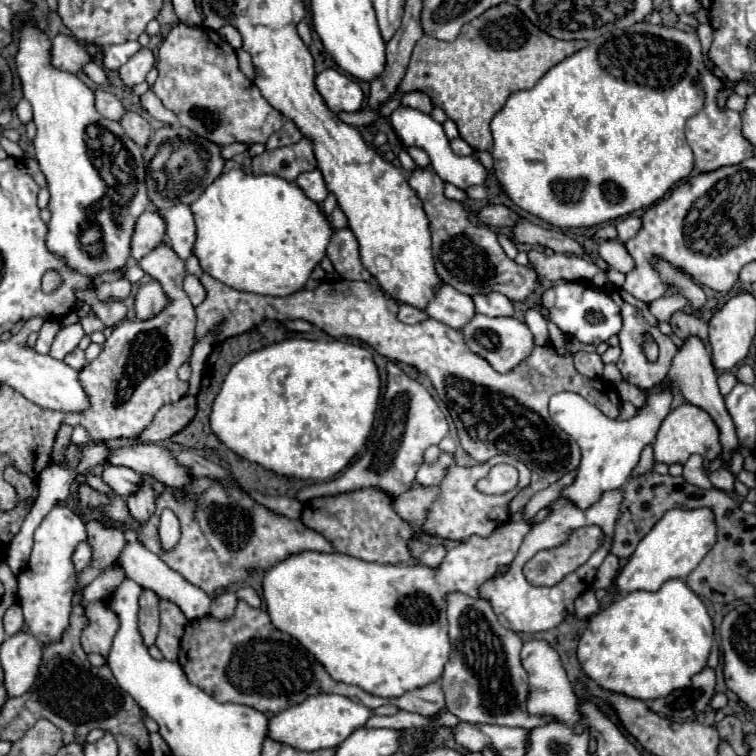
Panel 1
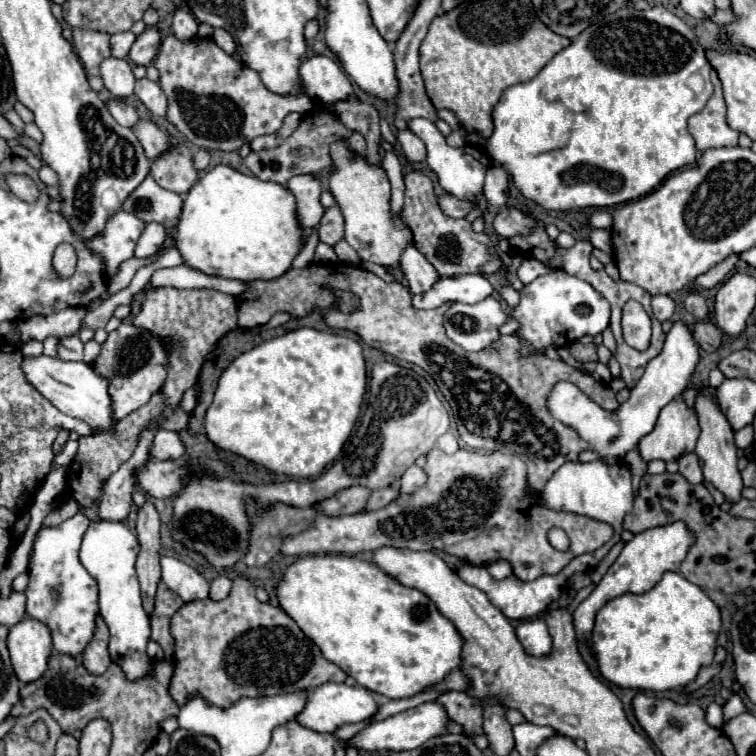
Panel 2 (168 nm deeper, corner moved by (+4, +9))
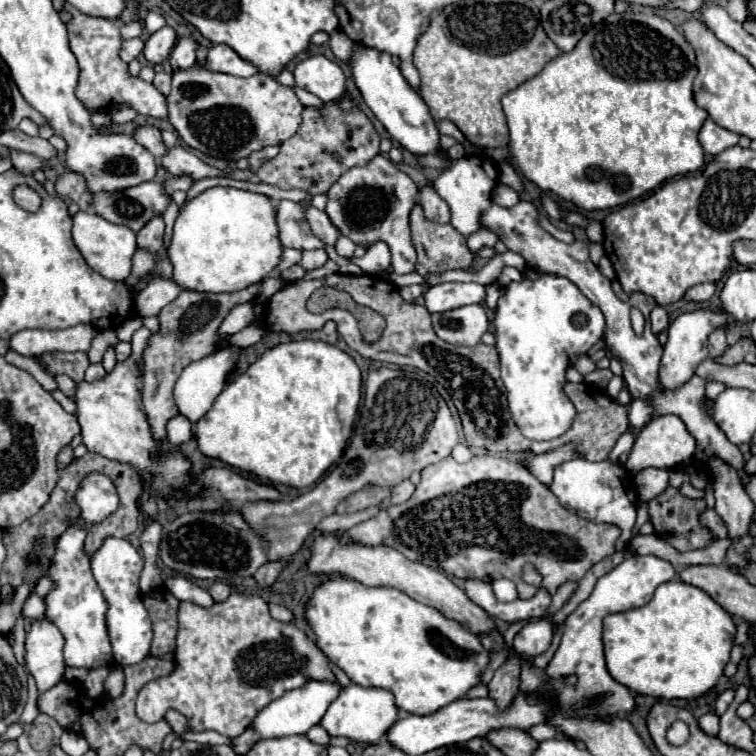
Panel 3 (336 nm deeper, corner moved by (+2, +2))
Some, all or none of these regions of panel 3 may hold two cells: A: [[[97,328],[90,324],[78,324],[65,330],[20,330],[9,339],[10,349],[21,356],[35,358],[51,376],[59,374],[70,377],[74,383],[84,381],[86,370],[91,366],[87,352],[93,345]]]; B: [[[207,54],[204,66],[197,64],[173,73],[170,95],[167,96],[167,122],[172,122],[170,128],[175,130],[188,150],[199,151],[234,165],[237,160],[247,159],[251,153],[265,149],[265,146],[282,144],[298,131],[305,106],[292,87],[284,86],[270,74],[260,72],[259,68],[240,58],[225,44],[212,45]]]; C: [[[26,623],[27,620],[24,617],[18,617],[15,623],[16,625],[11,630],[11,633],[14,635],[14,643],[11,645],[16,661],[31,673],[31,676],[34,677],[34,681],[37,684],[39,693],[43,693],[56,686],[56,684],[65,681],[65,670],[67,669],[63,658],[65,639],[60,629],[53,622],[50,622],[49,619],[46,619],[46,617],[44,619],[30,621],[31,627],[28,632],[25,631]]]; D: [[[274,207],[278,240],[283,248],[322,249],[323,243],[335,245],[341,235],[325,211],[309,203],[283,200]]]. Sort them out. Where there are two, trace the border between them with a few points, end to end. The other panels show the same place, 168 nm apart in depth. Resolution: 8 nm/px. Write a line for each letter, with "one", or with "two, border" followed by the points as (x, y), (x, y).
A: two, border (86, 353), (82, 351), (56, 350), (42, 353), (36, 358)
B: two, border (204, 67), (214, 72), (240, 76), (248, 76), (259, 72)
C: two, border (27, 632), (24, 641), (25, 666)
D: two, border (303, 203), (302, 216), (307, 221), (310, 232), (323, 242)

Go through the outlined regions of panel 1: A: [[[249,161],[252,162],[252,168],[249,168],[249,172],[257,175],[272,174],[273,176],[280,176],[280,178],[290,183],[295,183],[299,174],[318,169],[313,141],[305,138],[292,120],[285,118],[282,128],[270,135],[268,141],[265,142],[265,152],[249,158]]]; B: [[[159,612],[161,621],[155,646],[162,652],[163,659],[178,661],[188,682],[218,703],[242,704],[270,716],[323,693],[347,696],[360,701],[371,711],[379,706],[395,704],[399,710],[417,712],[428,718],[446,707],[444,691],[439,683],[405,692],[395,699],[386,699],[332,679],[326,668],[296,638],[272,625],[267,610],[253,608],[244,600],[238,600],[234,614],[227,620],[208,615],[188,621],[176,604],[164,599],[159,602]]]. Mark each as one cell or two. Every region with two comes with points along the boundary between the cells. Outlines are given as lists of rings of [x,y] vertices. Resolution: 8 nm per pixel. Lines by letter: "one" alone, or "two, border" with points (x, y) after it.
A: two, border (304, 138), (302, 137), (296, 143), (265, 150)
B: two, border (188, 621), (185, 624), (180, 639), (177, 660)

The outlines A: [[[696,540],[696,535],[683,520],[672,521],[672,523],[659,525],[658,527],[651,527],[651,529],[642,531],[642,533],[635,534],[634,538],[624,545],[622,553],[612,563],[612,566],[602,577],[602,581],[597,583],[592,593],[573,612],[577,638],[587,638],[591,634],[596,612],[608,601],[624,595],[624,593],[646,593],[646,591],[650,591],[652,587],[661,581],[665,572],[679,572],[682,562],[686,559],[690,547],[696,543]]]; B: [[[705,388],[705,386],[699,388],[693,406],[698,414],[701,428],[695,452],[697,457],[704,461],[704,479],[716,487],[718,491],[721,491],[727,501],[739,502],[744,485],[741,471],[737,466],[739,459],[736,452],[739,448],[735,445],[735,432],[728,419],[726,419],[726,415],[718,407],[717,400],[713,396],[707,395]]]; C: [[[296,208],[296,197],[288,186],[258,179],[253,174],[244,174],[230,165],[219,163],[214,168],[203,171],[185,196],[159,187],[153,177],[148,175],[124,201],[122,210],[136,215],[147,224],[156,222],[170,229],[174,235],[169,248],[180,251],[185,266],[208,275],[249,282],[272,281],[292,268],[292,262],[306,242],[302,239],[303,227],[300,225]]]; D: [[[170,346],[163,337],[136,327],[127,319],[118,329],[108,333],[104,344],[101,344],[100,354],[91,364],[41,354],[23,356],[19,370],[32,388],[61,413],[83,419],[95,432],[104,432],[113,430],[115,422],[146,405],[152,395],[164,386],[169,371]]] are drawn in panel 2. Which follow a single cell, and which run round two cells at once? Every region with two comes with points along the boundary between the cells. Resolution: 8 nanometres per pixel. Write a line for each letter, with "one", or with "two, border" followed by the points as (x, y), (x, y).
A: one
B: one
C: two, border (183, 196), (179, 220), (175, 227), (175, 247)
D: two, border (91, 364), (91, 368), (107, 383), (107, 392), (110, 399), (110, 416), (115, 421)

